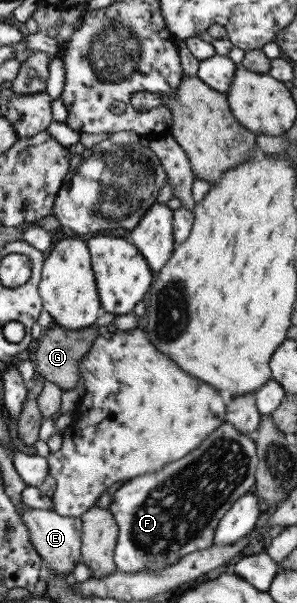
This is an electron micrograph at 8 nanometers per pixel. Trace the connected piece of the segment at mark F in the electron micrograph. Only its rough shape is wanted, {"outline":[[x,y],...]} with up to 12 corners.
{"outline":[[221,423],[125,481],[113,564],[142,572],[213,544],[254,485],[254,440]]}

